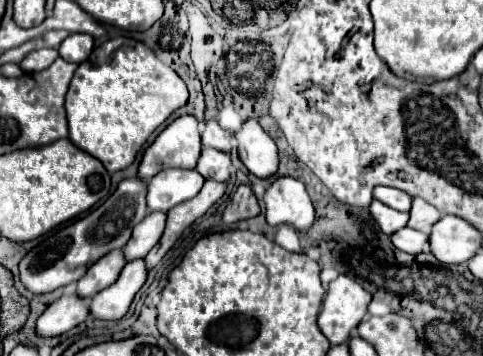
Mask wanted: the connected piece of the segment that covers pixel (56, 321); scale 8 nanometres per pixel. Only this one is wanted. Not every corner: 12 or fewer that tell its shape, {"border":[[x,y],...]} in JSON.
{"border":[[75,292],[61,296],[37,318],[41,336],[59,336],[89,312]]}

